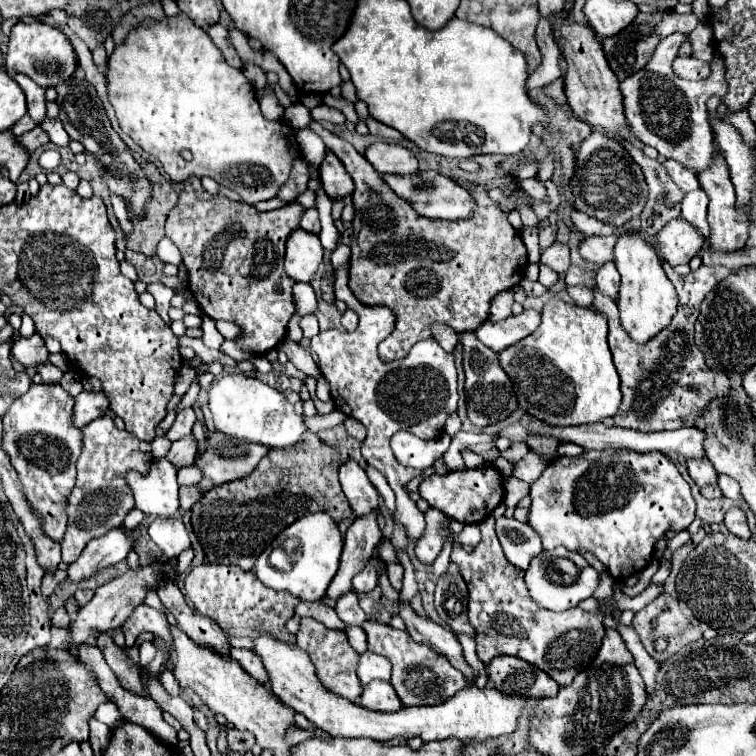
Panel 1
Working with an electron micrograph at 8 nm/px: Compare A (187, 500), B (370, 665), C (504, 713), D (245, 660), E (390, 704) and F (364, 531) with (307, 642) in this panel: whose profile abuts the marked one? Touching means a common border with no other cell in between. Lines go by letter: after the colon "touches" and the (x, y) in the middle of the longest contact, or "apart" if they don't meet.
A: apart
B: touches (356, 671)
C: touches (319, 679)
D: apart
E: touches (360, 695)
F: apart

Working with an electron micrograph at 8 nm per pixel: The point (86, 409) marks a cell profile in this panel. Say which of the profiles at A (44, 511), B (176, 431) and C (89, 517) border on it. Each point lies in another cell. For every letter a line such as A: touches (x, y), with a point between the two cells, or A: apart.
A: touches (72, 415)
B: apart
C: touches (92, 421)

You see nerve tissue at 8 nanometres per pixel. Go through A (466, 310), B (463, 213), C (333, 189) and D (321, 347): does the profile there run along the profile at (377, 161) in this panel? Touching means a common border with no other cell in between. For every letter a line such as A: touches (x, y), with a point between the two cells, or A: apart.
A: touches (371, 164)
B: touches (400, 174)
C: apart
D: apart

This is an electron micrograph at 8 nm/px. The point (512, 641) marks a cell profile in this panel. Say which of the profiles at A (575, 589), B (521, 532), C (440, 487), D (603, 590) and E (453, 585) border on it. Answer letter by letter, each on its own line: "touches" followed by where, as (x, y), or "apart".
A: touches (537, 602)
B: touches (503, 550)
C: touches (485, 518)
D: touches (611, 593)
E: touches (467, 605)

